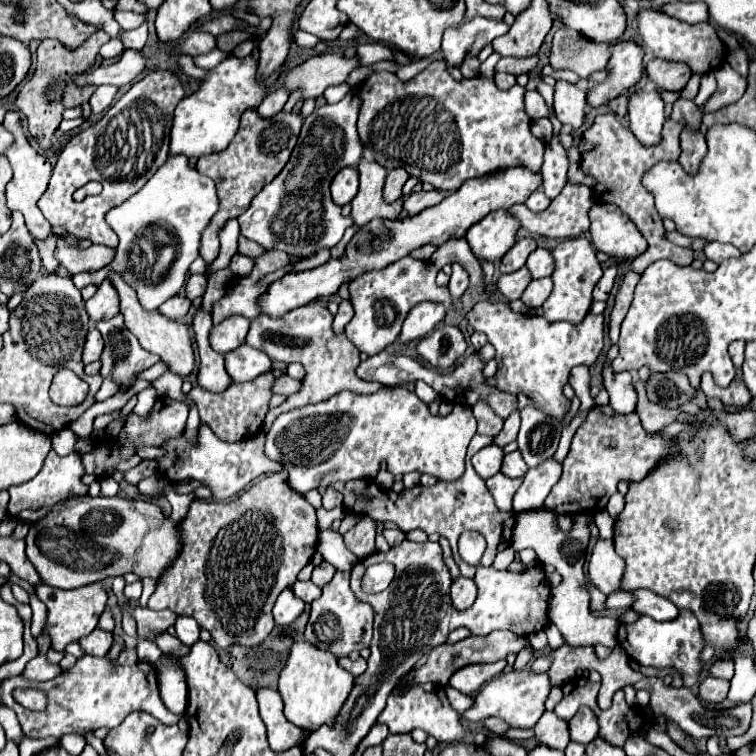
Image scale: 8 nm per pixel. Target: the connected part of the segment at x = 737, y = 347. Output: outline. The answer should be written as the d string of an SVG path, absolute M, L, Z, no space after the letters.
M734 341L734 343L730 343L730 349L728 349L730 357L732 357L732 363L734 363L738 373L740 373L742 361L744 361L744 345L746 345L746 341Z

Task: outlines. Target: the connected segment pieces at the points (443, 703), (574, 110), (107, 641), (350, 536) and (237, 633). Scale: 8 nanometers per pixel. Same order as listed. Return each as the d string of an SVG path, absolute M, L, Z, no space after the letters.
M424 683L424 685L408 685L406 691L394 695L390 693L388 703L384 711L378 717L378 723L384 723L390 733L410 733L412 729L422 729L428 735L436 737L440 743L450 743L450 741L460 741L464 737L464 729L460 725L458 713L452 709L448 703L444 689L436 683Z
M558 81L554 91L554 113L562 125L580 129L586 117L586 93L572 83Z
M94 629L90 635L80 639L80 647L84 653L94 657L104 657L112 647L112 633L104 633L102 629Z
M362 517L356 527L352 527L348 533L342 535L344 545L348 551L352 551L356 557L366 557L374 553L374 537L376 537L376 523L370 517Z
M274 473L256 481L248 491L232 501L192 501L188 515L180 521L182 553L160 575L158 587L152 593L148 607L154 611L170 609L174 613L190 615L198 625L212 635L218 649L230 645L258 645L274 629L272 605L282 589L294 585L300 569L310 561L316 545L318 525L316 513L302 495L294 493L288 483L288 473Z

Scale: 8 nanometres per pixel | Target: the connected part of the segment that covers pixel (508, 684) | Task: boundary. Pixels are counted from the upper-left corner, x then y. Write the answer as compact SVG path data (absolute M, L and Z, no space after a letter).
M528 667L522 671L512 671L508 675L500 675L490 683L486 683L474 697L474 705L468 711L464 711L460 717L468 721L480 721L492 715L492 717L504 719L512 729L532 729L538 723L540 715L544 713L544 701L550 693L550 687L552 685L546 673L534 675L530 673Z

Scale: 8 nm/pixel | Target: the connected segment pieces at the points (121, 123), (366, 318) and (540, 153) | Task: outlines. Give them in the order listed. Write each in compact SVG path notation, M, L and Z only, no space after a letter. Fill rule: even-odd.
M150 71L144 79L134 83L100 121L76 133L60 151L50 185L38 201L38 207L50 225L64 227L78 239L116 247L118 237L106 225L104 213L140 191L156 169L166 163L174 107L184 99L184 95L184 87L174 71ZM88 181L100 181L104 185L102 193L86 197L80 203L74 201L72 193Z
M402 257L384 269L372 269L362 273L350 283L350 303L354 307L354 317L346 325L346 337L364 353L376 355L400 335L400 327L406 313L424 301L448 303L448 287L436 285L438 269L430 261L418 261L412 257Z
M434 61L410 81L400 81L390 71L372 73L358 85L358 97L358 135L366 153L386 169L402 167L418 179L428 175L428 183L438 191L456 191L466 179L492 175L506 167L526 167L532 173L540 173L542 169L546 145L530 131L532 119L524 111L524 87L520 85L500 91L492 79L474 77L454 81L444 61Z

